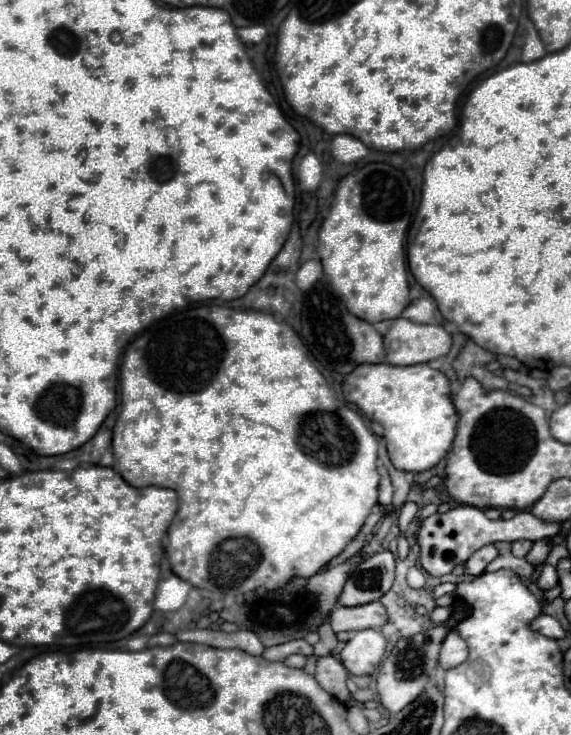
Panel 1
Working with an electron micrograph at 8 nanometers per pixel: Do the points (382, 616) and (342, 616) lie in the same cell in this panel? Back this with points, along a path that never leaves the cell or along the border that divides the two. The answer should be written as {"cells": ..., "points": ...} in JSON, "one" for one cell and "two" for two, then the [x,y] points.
{"cells":"one","points":[[363,621]]}

